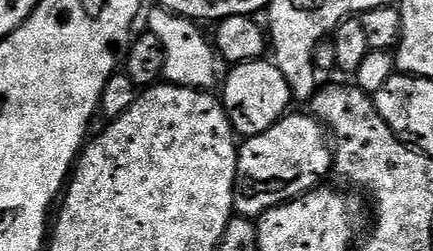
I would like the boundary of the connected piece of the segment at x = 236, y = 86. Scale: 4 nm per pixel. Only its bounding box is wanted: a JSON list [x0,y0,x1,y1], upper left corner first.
[221,58,293,137]

